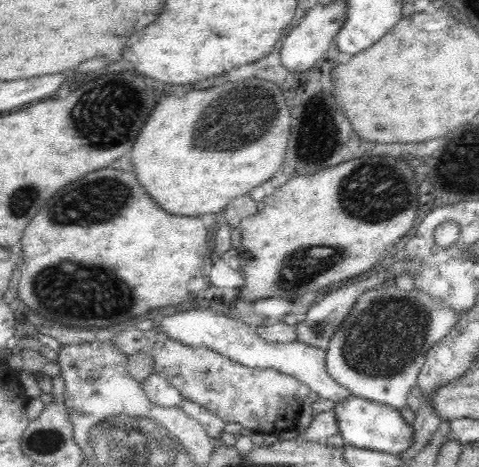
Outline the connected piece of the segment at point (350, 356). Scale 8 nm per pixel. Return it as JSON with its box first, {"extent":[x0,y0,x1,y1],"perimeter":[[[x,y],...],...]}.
{"extent":[325,284,463,413],"perimeter":[[[392,284],[365,291],[353,305],[349,314],[329,341],[325,349],[325,372],[337,384],[349,390],[351,396],[367,399],[370,402],[391,406],[400,413],[406,405],[407,395],[417,386],[418,375],[423,369],[431,347],[445,339],[461,321],[463,314],[457,314],[446,300],[435,300],[431,295],[417,289],[401,291]]]}

